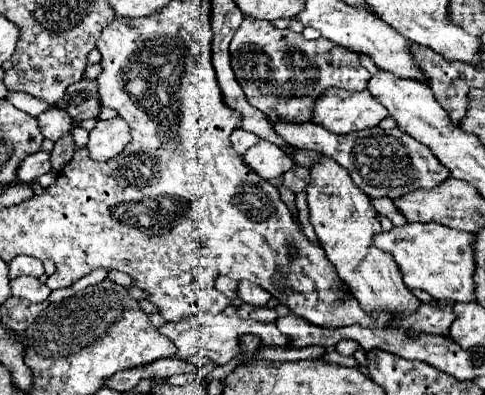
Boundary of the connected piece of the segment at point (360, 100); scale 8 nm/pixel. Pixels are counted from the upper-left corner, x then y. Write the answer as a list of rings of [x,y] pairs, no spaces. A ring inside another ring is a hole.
[[[332,91],[332,101],[326,103],[318,99],[312,121],[342,135],[376,127],[388,117],[388,109],[370,91]]]

